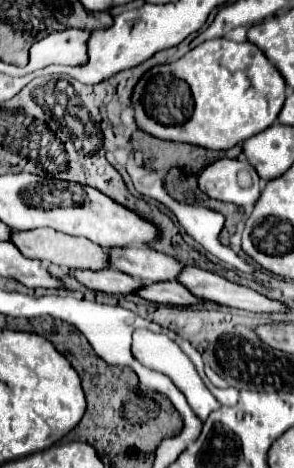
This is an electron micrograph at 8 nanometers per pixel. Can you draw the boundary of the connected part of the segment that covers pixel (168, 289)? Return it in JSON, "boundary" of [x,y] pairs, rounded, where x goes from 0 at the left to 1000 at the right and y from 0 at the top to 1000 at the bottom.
{"boundary":[[[568,600],[568,605],[520,605],[520,609],[493,609],[493,618],[480,618],[480,626],[466,626],[473,635],[520,643],[520,647],[561,647],[561,652],[616,652],[616,656],[643,656],[643,652],[684,652],[684,647],[724,647],[704,639],[677,639],[663,635],[629,609],[602,605],[602,600]]]}

